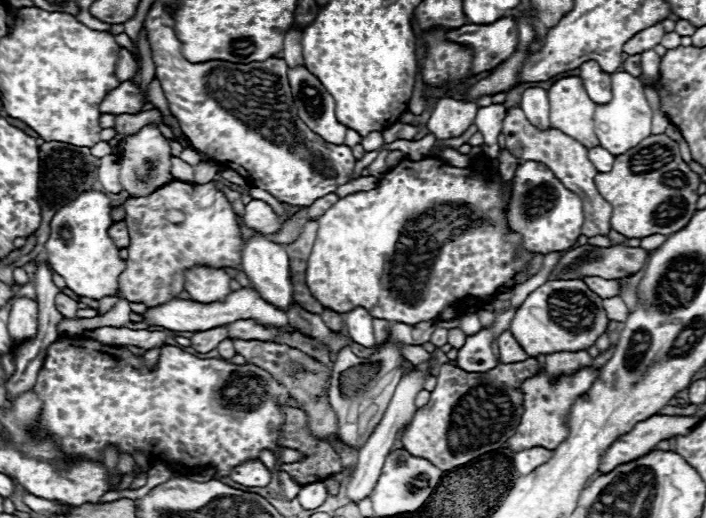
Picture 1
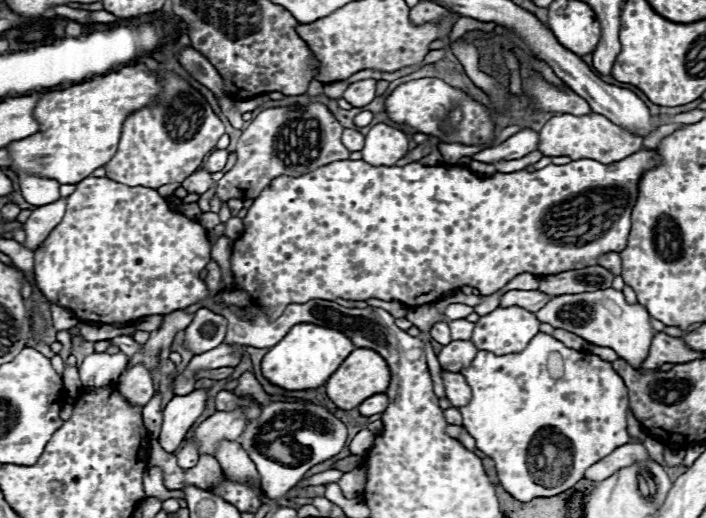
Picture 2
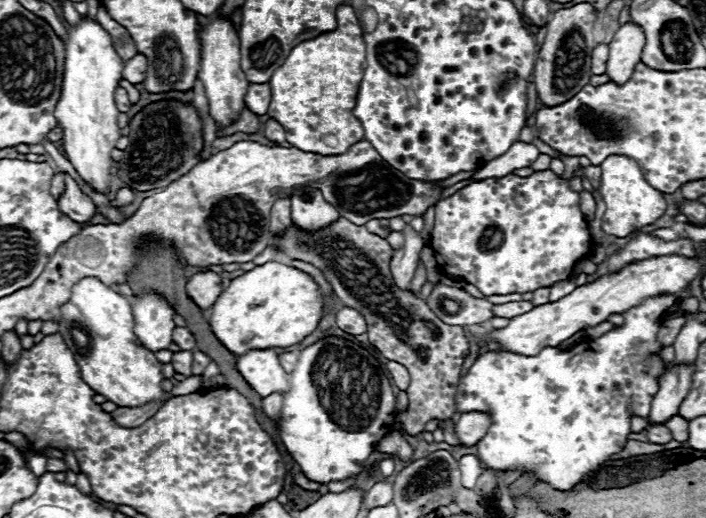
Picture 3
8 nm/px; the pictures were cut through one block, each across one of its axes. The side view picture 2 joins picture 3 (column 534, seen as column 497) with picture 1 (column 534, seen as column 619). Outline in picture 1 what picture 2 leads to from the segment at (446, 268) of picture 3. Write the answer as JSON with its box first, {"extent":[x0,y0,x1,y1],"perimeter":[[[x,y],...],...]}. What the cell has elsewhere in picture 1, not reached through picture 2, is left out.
{"extent":[506,162,584,252],"perimeter":[[[522,162],[512,178],[512,194],[506,208],[506,220],[512,232],[522,236],[522,248],[526,252],[558,252],[576,244],[582,234],[584,210],[578,194],[564,188],[564,184],[552,174],[552,170],[540,162]]]}

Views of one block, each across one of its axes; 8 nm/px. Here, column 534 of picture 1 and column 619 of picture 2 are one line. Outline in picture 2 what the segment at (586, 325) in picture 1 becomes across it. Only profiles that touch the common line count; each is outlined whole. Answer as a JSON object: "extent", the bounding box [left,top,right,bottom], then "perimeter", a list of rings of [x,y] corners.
{"extent":[536,288,656,368],"perimeter":[[[614,288],[556,296],[542,310],[538,310],[536,316],[540,322],[548,322],[556,328],[552,332],[552,336],[556,340],[568,342],[568,332],[574,332],[590,344],[612,348],[622,360],[626,360],[634,368],[640,368],[642,362],[646,360],[646,354],[650,354],[650,344],[656,334],[646,306],[642,306],[638,302],[628,304],[622,290],[614,290]]]}

